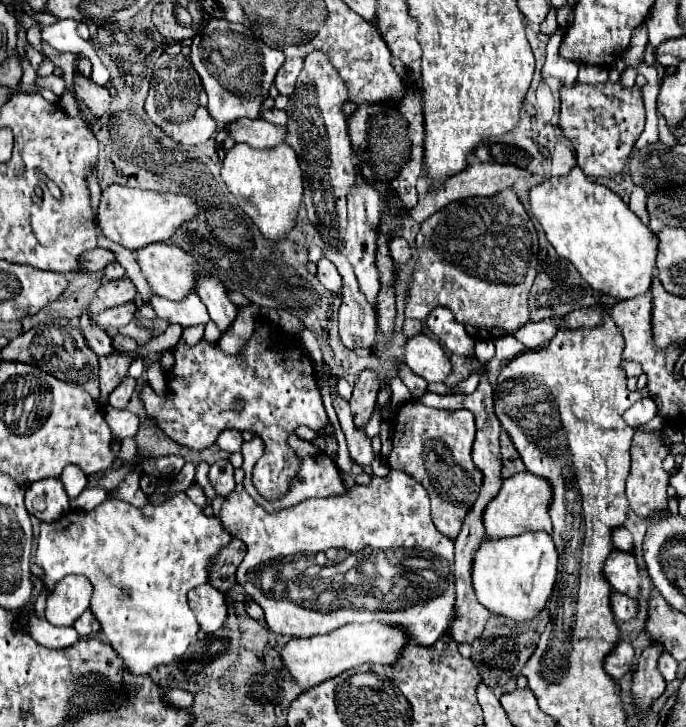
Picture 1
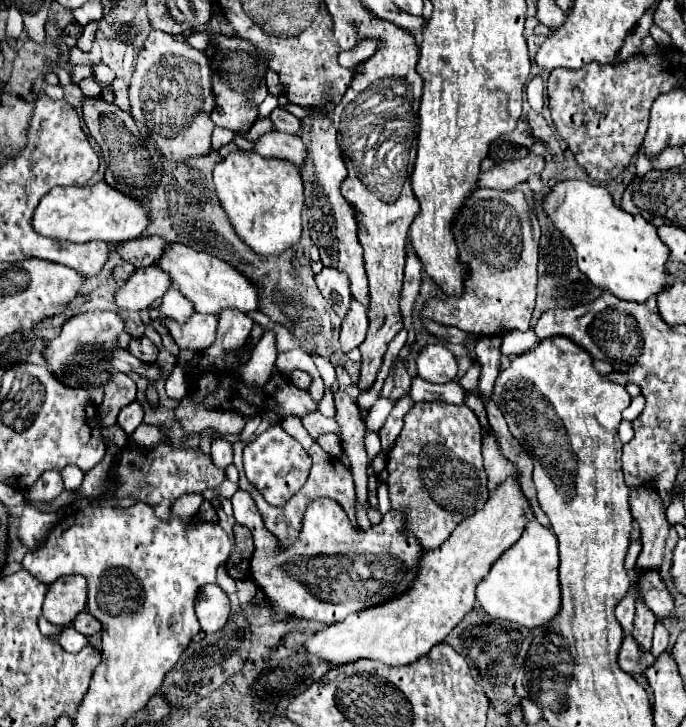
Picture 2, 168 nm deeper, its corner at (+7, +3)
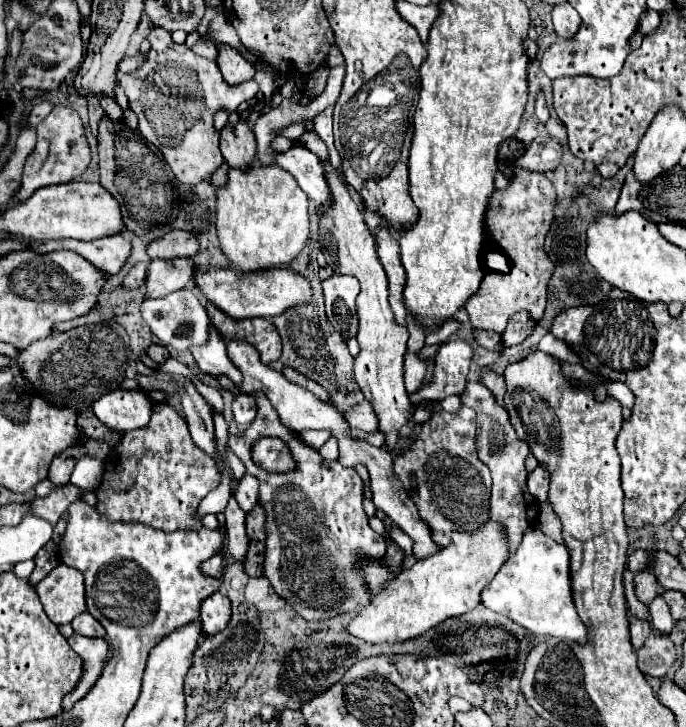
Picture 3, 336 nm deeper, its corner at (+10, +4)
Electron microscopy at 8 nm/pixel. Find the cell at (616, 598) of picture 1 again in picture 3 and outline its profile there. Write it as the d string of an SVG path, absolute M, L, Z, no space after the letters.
M631 616L629 618L629 634L631 634L633 648L637 650L637 648L641 648L643 640L651 634L651 624L645 622L645 620L641 620L641 618L637 618L637 616Z

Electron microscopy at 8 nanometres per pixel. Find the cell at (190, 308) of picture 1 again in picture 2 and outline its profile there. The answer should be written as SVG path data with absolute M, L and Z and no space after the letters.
M196 313L192 315L192 319L188 319L188 323L172 323L168 331L180 349L200 353L212 347L212 343L216 341L216 327L218 327L216 315Z

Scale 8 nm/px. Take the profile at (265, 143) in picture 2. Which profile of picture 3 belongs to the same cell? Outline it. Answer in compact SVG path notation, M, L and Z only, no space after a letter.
M295 144L285 152L275 154L275 164L287 170L299 184L299 188L317 202L317 206L329 206L331 196L325 182L325 172L321 160L309 152L305 146Z

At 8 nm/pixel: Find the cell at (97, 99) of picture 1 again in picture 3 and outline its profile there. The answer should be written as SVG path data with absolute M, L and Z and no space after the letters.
M103 118L97 132L99 148L99 172L101 184L113 194L121 206L125 228L137 236L143 236L151 226L167 222L173 206L173 176L163 154L141 138L137 130Z

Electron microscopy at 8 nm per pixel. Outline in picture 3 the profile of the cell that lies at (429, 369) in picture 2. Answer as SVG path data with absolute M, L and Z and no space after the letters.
M463 340L445 342L435 360L433 360L433 376L427 386L411 394L411 400L439 400L451 394L461 394L465 388L465 378L469 372L473 348Z

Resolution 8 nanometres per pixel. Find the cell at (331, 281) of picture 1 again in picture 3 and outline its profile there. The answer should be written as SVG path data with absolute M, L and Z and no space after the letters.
M333 274L331 278L321 282L325 294L327 318L335 330L343 334L343 338L357 334L357 314L355 314L355 298L359 294L359 282L353 276Z

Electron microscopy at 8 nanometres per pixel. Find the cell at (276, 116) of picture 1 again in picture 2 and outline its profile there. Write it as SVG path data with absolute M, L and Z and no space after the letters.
M276 109L272 115L270 115L276 131L282 131L282 133L290 133L290 135L298 135L300 133L300 127L302 127L302 121L298 117L294 117L292 113L284 111L284 109Z

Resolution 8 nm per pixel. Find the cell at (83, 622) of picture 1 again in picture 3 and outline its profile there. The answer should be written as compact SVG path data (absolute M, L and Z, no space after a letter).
M83 612L79 614L73 622L71 622L73 630L81 636L105 636L105 630L103 626L89 614L89 612Z

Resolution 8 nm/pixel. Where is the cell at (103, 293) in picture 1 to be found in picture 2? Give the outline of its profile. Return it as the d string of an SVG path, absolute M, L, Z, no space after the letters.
M158 265L136 269L136 273L116 291L116 305L124 311L142 311L152 307L172 287L170 275Z

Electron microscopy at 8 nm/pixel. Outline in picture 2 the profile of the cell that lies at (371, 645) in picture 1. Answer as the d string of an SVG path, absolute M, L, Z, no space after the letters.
M510 479L492 491L486 507L464 519L444 545L424 551L416 581L408 591L380 605L356 611L344 621L318 631L304 643L306 651L328 659L332 665L354 663L356 659L376 659L388 665L414 663L436 643L444 641L462 617L476 607L474 591L478 583L488 575L492 563L496 563L502 553L520 539L528 521L534 521L530 503L520 485Z

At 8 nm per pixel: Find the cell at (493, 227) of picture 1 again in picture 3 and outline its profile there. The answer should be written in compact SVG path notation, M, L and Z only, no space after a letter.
M517 170L517 174L509 178L509 186L505 190L495 190L491 194L485 212L487 244L499 248L509 258L511 270L509 274L487 272L477 294L473 294L465 302L463 308L467 310L473 328L493 330L501 334L507 326L507 320L521 310L529 310L529 318L533 318L535 322L543 316L547 282L553 274L553 264L543 250L543 242L553 220L555 200L555 188L547 180L547 176L541 172L525 170Z

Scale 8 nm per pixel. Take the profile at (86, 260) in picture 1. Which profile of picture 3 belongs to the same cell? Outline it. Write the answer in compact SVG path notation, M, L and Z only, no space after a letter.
M171 230L165 236L147 244L149 258L163 258L163 260L189 258L197 254L197 250L199 250L199 244L195 240L195 234L185 230Z

